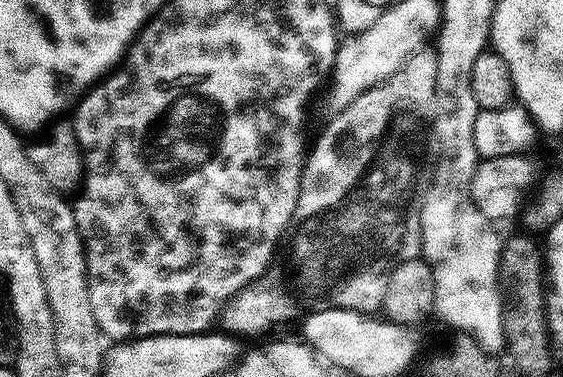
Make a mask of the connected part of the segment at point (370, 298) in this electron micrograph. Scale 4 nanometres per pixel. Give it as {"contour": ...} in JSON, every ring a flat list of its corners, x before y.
{"contour":[[422,50,420,52,414,52,413,55,410,56,404,64,402,64,399,70,395,70,395,74,391,74,386,78,386,80,384,80,383,82,379,82,374,88,369,88,368,90,366,90,366,92,361,92,359,93,359,95,352,97,352,99,350,99,348,103,346,103,349,105,347,105,346,108,342,110,341,116,335,117,334,120,331,121,329,124,329,128,333,132,325,132,322,134,321,137,318,138,317,145,315,145,314,148,312,145,311,151,308,153,307,159,305,161,305,170,301,177,301,203,299,205,299,212,301,215,300,220,302,220,301,225,299,225,300,220,299,223,296,225,296,228,298,227,297,233,295,233,293,236,293,273,291,273,289,276,289,288,279,289,278,292,274,294,274,296,264,296,264,294,261,292,253,292,254,290,242,291,240,295,236,297,235,303,232,305,232,307,230,307,223,316,223,324,224,320,226,324,226,326,224,325,224,327,228,329,230,333,242,334,241,332,259,332,261,330,267,329,269,324,281,324,284,322,284,320,295,319,294,321,296,321,298,317,300,317,302,314,320,312,323,308,354,308,357,312,368,312,370,314,373,314,376,313,378,309,382,307,382,305,384,305,385,292,388,290,391,275,396,272,396,270,400,268,401,265,416,261,423,252,423,191,421,192,421,171,423,171,425,168,425,119,428,118,429,120,431,116,431,113,429,114,428,110,425,109,425,107,427,107,428,104,435,103,437,100,437,96,439,100,439,85,437,83,437,54,436,51,433,50,430,50,430,52,428,52,428,50]]}

